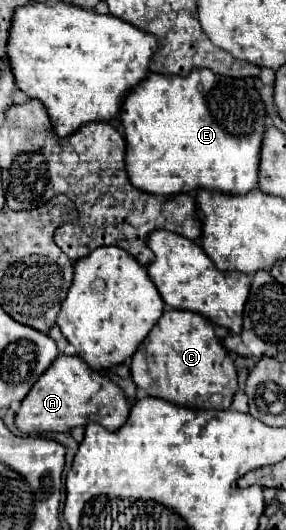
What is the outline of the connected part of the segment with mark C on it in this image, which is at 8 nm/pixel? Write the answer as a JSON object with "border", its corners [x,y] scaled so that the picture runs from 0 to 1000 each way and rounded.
{"border":[[[577,585],[514,630],[458,683],[465,721],[521,747],[689,774],[794,774],[829,736],[829,702],[808,672],[752,634],[745,611],[654,585]]]}

